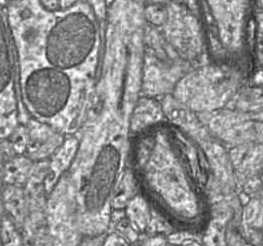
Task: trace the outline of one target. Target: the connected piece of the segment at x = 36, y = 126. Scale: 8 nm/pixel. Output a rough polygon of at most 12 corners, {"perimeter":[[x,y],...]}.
{"perimeter":[[20,102],[18,120],[29,132],[23,155],[51,156],[66,136],[35,120]]}

